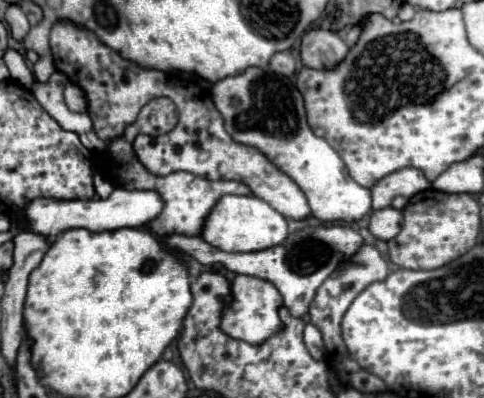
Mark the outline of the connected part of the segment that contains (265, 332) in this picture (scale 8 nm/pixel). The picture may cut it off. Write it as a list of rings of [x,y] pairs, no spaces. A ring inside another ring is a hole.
[[[236,274],[234,280],[230,282],[230,302],[222,310],[220,330],[224,334],[228,334],[230,338],[260,346],[270,336],[284,330],[284,322],[280,320],[280,314],[278,314],[282,306],[284,306],[282,294],[276,290],[274,284],[270,284],[268,280],[262,280],[262,278]]]

